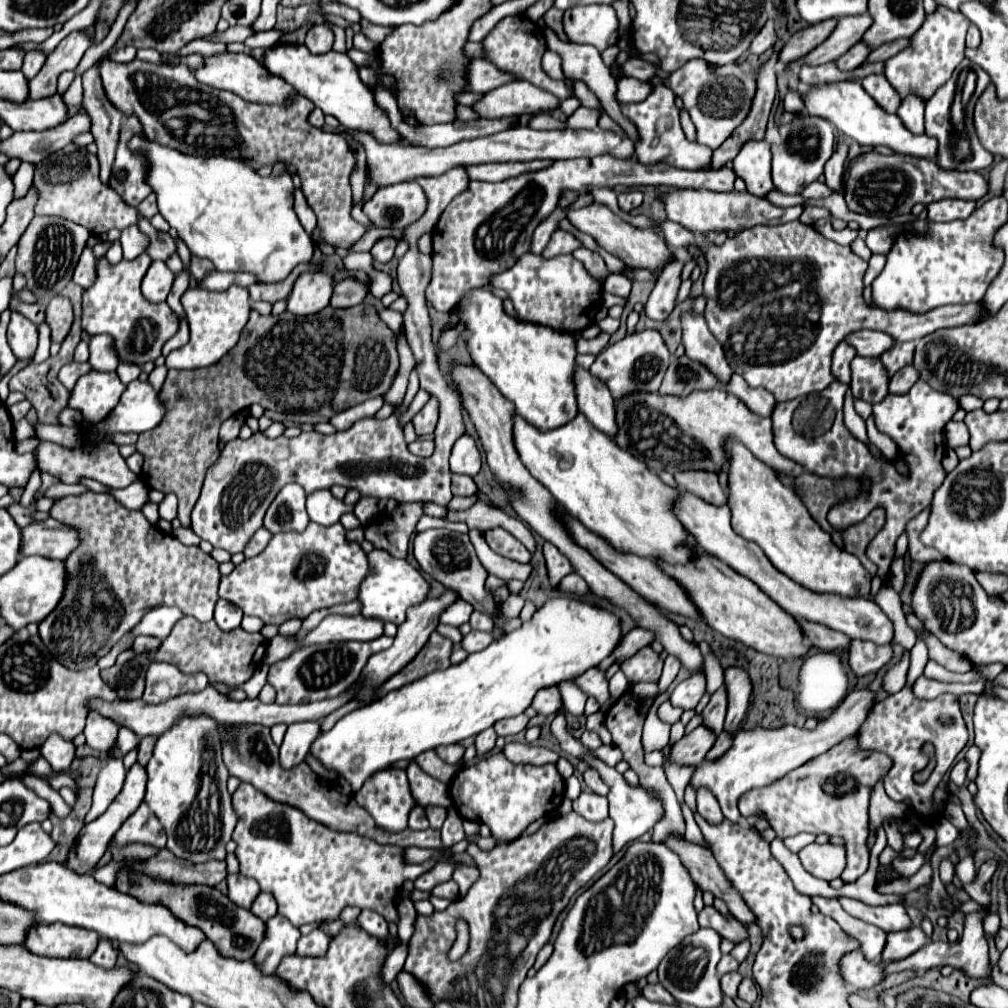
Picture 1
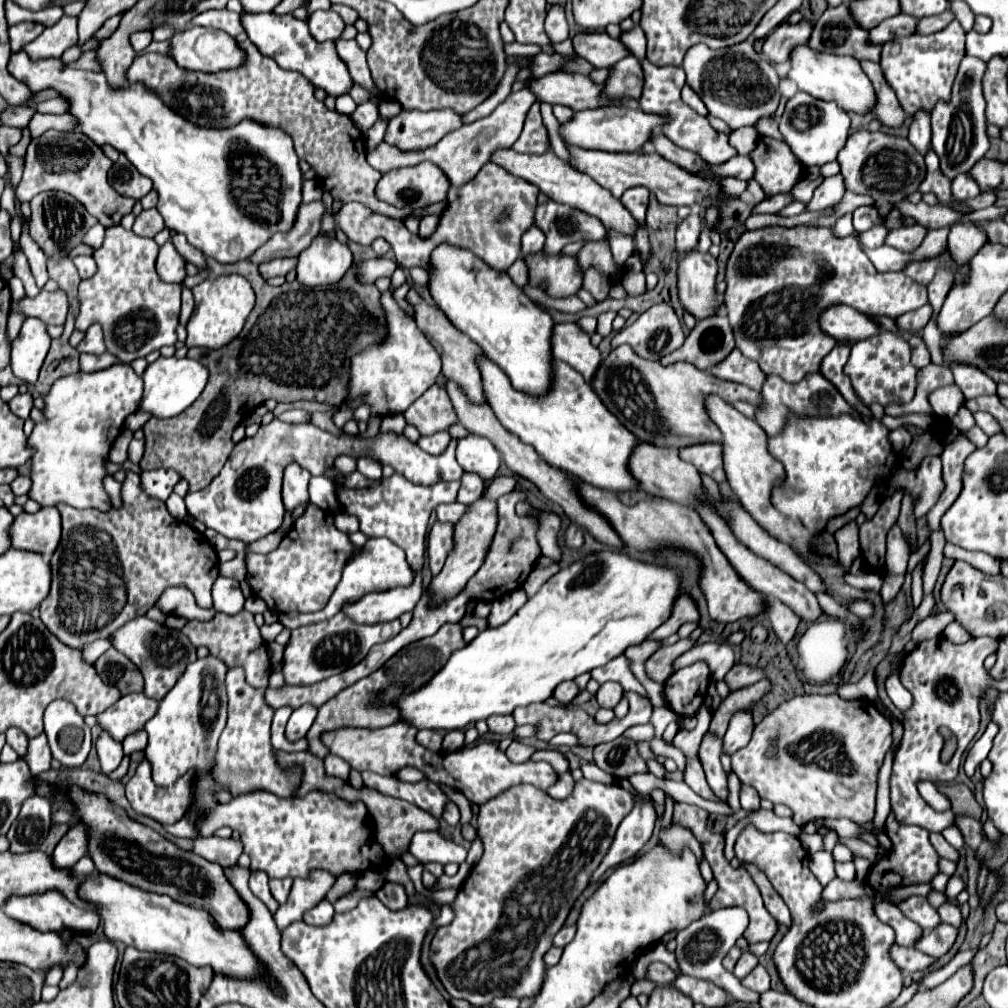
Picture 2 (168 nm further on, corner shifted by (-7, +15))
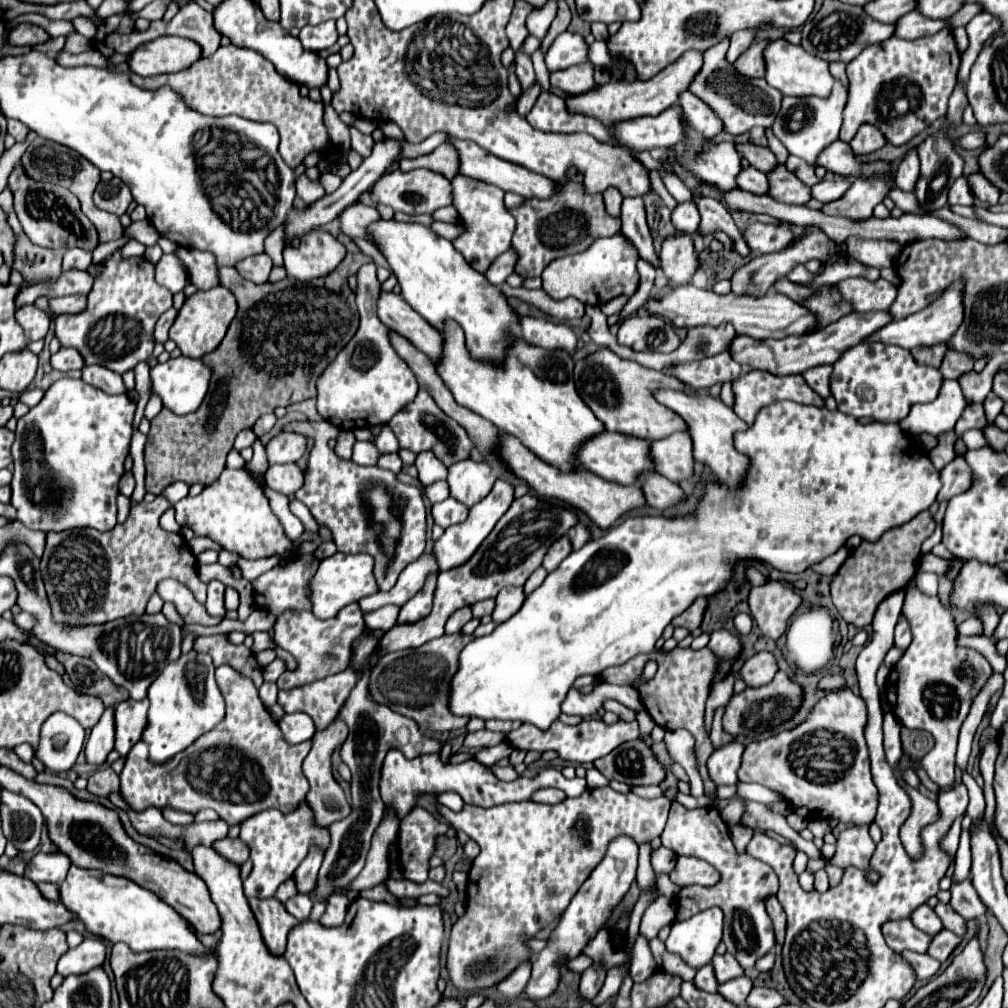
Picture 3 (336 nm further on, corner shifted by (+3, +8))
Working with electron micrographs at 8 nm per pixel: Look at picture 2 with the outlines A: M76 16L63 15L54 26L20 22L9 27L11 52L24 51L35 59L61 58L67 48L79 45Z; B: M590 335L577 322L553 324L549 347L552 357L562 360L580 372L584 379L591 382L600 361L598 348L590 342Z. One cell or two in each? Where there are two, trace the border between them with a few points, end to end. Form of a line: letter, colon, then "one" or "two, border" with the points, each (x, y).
A: two, border (45, 27), (39, 35), (22, 48), (23, 50)
B: one

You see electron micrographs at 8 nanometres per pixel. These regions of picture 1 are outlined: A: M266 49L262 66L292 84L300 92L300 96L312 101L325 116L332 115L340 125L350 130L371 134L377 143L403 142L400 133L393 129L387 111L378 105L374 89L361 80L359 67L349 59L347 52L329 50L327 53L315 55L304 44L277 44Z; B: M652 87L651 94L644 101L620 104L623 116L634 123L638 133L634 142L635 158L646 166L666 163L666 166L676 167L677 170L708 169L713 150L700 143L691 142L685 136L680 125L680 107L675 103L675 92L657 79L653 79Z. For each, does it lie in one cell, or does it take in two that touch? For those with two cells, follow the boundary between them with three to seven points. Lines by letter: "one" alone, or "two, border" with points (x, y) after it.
A: one
B: one

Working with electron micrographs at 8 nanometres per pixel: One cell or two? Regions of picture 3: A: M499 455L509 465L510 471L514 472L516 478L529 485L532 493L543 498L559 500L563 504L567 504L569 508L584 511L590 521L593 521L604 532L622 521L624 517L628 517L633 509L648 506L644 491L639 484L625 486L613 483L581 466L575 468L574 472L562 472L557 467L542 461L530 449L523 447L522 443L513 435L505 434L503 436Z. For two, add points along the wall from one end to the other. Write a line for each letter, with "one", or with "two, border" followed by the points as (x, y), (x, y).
A: one

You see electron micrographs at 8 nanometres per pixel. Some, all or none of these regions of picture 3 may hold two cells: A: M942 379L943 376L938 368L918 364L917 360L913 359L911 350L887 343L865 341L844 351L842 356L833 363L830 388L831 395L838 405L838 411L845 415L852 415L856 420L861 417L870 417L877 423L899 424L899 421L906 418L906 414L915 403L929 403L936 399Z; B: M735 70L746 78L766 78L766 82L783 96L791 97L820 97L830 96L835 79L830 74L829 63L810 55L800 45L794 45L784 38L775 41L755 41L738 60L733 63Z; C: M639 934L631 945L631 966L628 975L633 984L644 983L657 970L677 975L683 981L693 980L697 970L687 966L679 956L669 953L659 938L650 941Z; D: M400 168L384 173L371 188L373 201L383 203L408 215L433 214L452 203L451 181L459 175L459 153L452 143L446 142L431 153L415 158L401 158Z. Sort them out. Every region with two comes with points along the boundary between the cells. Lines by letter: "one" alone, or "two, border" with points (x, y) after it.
A: one
B: two, border (771, 42), (762, 52), (765, 77)
C: two, border (649, 941), (648, 946), (658, 969)
D: two, border (398, 170), (406, 171), (418, 167), (430, 168), (440, 172), (450, 181)

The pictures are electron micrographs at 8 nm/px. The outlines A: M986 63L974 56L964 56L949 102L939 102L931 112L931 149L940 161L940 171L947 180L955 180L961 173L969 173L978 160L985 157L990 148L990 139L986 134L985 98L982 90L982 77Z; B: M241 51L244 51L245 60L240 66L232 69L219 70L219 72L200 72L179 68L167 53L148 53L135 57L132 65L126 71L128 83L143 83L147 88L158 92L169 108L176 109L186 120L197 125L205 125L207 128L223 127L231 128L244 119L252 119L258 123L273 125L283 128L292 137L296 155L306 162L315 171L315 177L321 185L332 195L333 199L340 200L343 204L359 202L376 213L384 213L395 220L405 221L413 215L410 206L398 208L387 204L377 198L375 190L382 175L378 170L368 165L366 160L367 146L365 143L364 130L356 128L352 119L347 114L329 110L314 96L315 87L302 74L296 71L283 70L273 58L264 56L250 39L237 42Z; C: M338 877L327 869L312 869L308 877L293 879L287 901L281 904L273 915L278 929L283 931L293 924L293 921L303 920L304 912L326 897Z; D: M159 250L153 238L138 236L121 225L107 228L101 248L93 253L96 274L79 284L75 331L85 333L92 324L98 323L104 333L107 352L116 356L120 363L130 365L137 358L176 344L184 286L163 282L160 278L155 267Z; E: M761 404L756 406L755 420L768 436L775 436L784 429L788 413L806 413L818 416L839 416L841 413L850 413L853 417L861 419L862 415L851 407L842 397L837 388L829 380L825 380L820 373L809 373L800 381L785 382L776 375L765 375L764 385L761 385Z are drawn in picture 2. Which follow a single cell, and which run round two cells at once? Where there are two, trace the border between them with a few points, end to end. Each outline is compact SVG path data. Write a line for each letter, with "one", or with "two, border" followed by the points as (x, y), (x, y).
A: one
B: one
C: one
D: one
E: one

